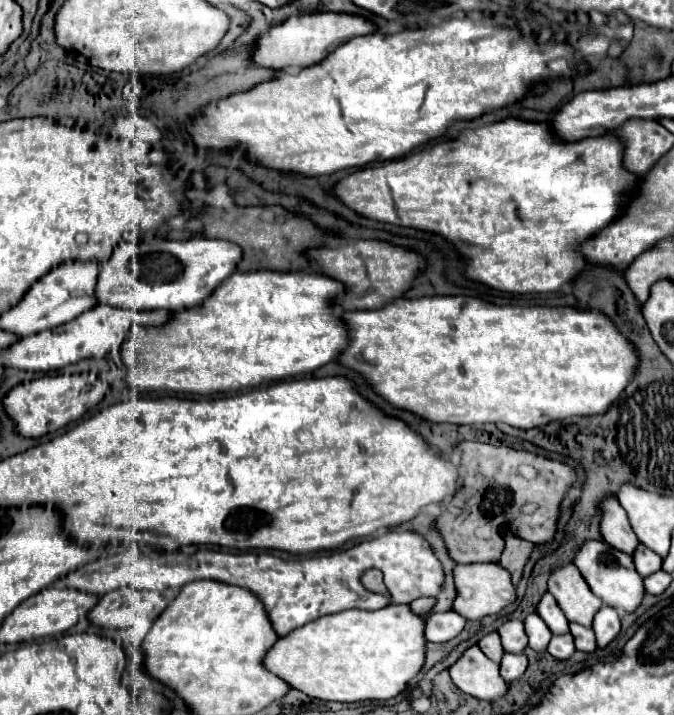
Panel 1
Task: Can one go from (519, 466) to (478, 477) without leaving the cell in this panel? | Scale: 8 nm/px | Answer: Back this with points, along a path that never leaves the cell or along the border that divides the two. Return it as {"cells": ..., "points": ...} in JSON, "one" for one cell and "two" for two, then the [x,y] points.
{"cells":"one","points":[[499,480]]}

